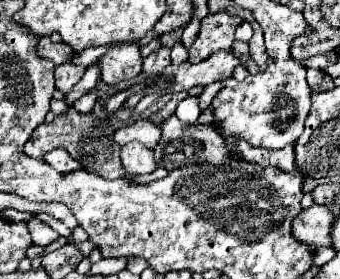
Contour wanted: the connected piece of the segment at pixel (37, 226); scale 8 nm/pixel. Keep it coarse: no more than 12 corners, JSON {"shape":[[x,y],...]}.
{"shape":[[30,219],[30,235],[36,245],[46,247],[60,237],[52,227]]}

